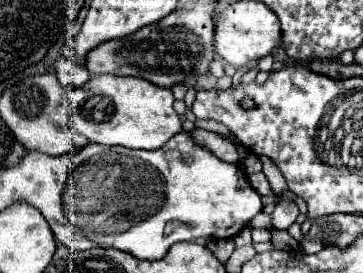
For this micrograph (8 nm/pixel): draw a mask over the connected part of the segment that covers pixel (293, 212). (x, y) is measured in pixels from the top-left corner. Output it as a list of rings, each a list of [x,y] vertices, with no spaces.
[[[278,200],[274,212],[272,212],[272,222],[274,222],[274,228],[280,228],[280,230],[286,230],[290,228],[290,224],[294,224],[298,218],[298,206],[294,204],[294,200]]]

